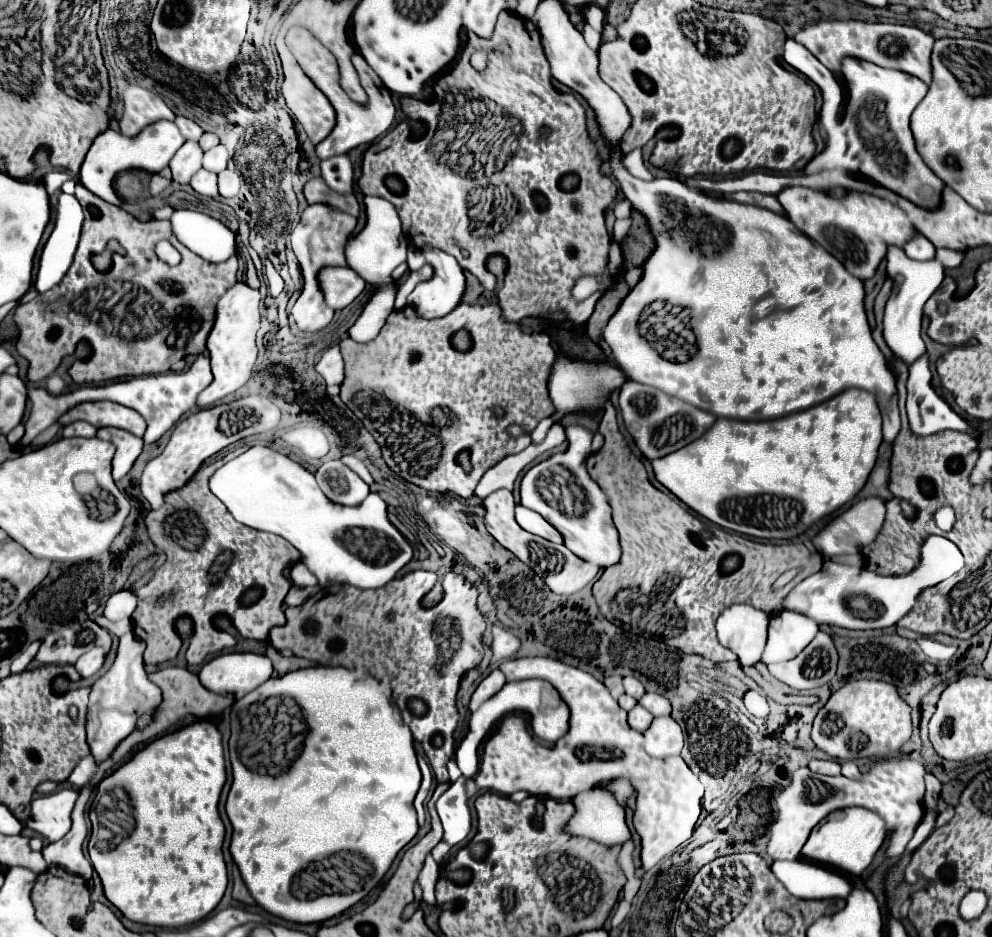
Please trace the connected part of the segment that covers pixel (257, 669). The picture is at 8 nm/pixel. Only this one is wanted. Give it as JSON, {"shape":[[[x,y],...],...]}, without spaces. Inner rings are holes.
{"shape":[[[225,653],[205,663],[199,671],[203,687],[233,699],[241,699],[271,675],[271,661],[255,653]]]}

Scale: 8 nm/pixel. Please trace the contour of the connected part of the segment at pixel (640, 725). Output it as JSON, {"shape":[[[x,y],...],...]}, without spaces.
{"shape":[[[635,705],[631,711],[629,711],[629,725],[635,729],[635,731],[645,731],[649,725],[651,725],[651,721],[653,721],[653,715],[647,711],[647,709],[643,709],[641,705]]]}

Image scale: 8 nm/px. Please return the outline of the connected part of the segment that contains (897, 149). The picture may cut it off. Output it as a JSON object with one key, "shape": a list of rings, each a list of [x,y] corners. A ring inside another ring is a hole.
{"shape":[[[857,57],[843,59],[841,75],[849,89],[843,119],[827,133],[827,147],[809,165],[815,165],[815,171],[843,169],[847,173],[859,173],[909,199],[917,207],[939,209],[945,183],[929,167],[925,169],[909,129],[909,117],[925,97],[927,85],[913,75],[897,69],[883,69]]]}

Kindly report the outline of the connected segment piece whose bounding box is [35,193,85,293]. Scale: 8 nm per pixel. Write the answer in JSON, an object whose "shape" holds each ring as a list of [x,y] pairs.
{"shape":[[[61,195],[57,205],[57,221],[49,241],[43,247],[39,273],[35,287],[39,293],[47,293],[55,285],[61,283],[61,277],[73,263],[73,255],[79,243],[81,227],[83,227],[83,207],[75,199],[75,195]]]}

